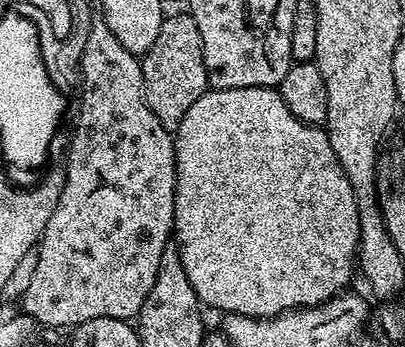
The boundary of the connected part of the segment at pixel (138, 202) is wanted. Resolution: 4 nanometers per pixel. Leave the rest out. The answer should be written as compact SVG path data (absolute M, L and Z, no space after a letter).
M107 22L96 24L96 32L90 30L86 41L85 52L81 56L79 75L88 72L88 108L78 108L76 120L76 135L70 141L66 153L66 179L64 189L60 191L60 199L52 209L52 217L44 227L38 240L38 267L34 270L30 288L22 297L22 306L25 313L35 317L37 325L68 324L75 326L94 318L114 318L127 321L139 313L141 306L146 302L150 290L156 281L162 262L162 250L174 232L176 219L176 150L173 137L158 122L158 118L151 116L147 104L144 103L144 75L140 69L141 61L110 30Z

